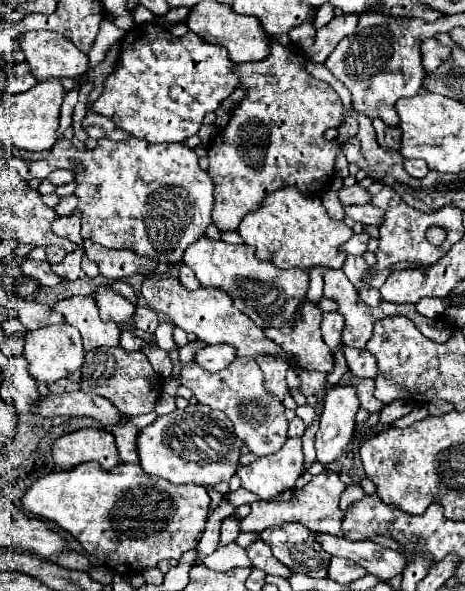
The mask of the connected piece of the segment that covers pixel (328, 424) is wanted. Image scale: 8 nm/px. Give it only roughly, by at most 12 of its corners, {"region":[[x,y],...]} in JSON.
{"region":[[329,390],[315,438],[317,460],[335,462],[353,438],[359,400]]}

